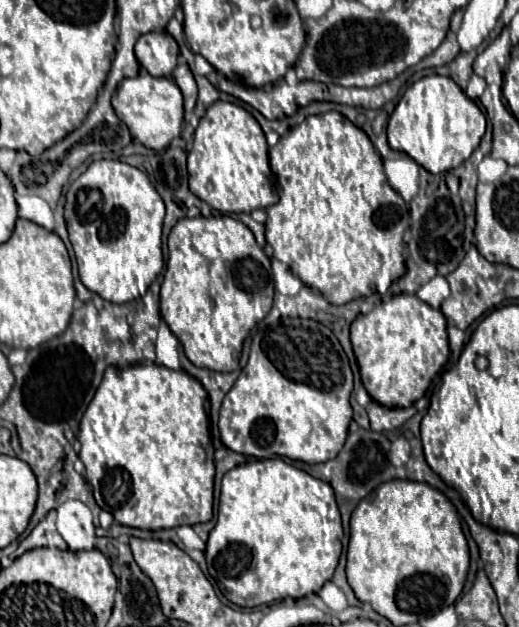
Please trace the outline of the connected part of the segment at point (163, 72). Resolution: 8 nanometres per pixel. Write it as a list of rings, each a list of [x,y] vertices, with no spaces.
[[[167,31],[147,33],[139,37],[135,57],[153,77],[169,77],[177,65],[177,43]]]

